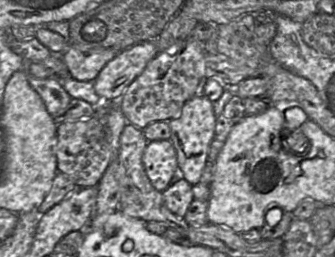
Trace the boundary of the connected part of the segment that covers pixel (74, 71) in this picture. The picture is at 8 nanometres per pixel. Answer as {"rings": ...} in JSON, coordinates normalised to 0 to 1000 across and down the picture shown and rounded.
{"rings":[[[218,171],[179,214],[203,296],[242,319],[281,319],[307,261],[349,218],[331,187],[239,195]]]}

